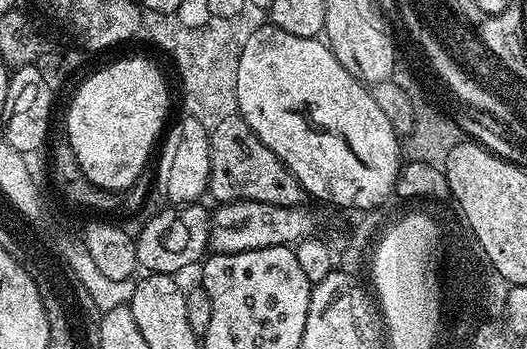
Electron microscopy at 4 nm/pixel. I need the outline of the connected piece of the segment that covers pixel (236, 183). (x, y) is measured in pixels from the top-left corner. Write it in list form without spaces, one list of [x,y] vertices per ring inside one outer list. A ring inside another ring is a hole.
[[[235,113],[217,120],[209,128],[210,132],[210,185],[208,188],[209,198],[214,198],[215,204],[232,203],[238,200],[244,202],[264,202],[268,205],[301,207],[307,202],[306,191],[296,181],[296,177],[285,165],[252,133],[252,129],[245,123],[242,116]]]

